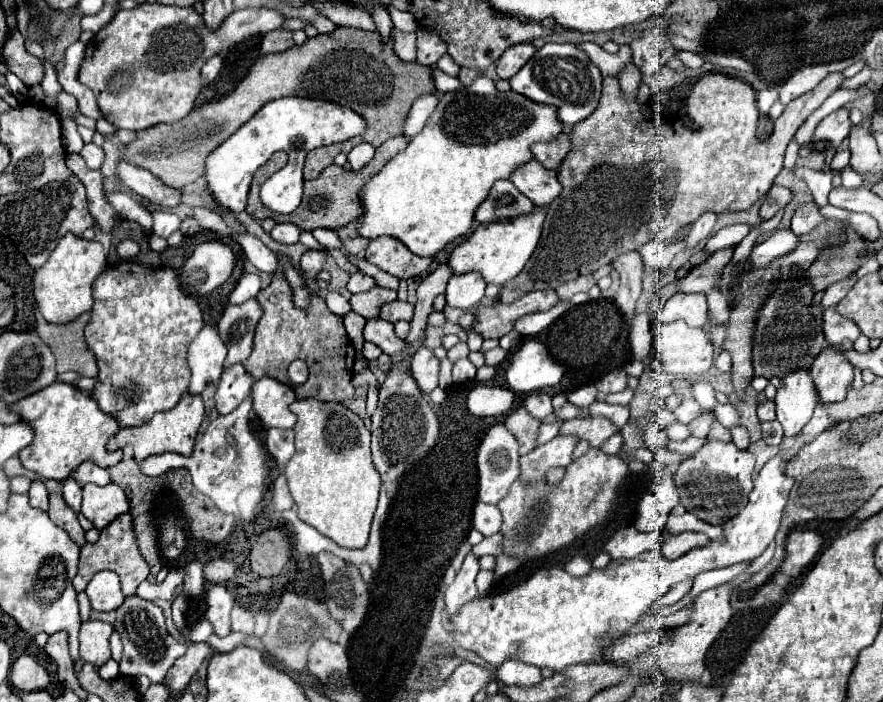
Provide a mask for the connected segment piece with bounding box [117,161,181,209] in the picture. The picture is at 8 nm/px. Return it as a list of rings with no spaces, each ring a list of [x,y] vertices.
[[[125,161],[117,163],[117,175],[129,185],[137,195],[145,197],[147,201],[163,207],[163,209],[173,209],[181,205],[181,191],[165,185],[161,179],[153,177],[149,171],[129,165]]]

